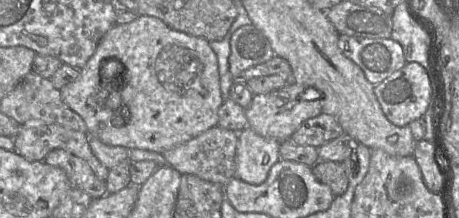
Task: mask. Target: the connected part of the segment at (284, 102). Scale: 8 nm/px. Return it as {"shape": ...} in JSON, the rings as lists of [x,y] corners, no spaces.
{"shape":[[[294,83],[269,93],[254,95],[251,104],[246,108],[247,127],[266,138],[279,142],[289,140],[302,123],[323,113],[323,94],[316,100],[305,100],[302,93],[306,88],[308,87]]]}

